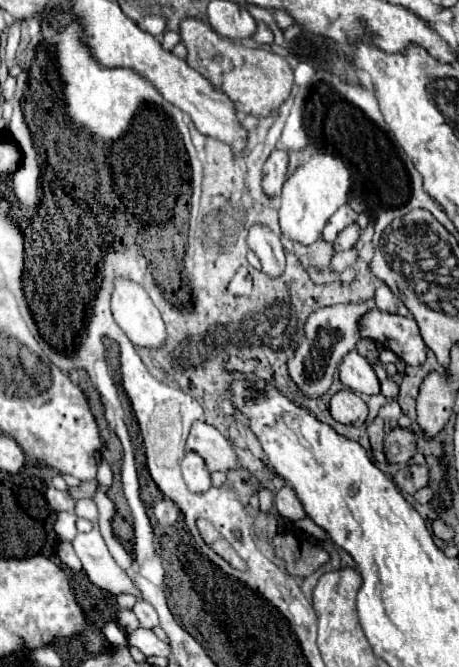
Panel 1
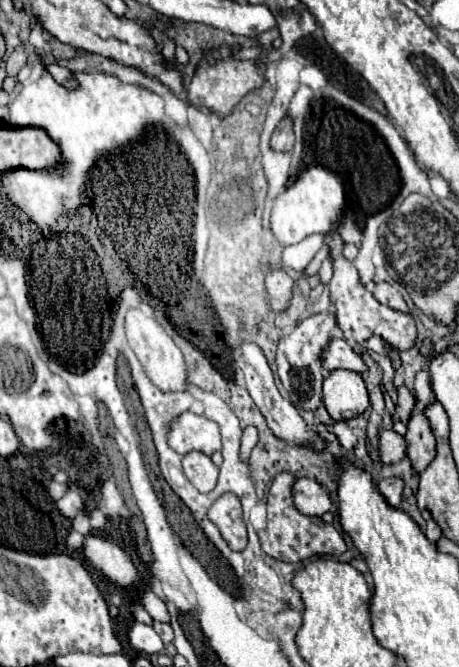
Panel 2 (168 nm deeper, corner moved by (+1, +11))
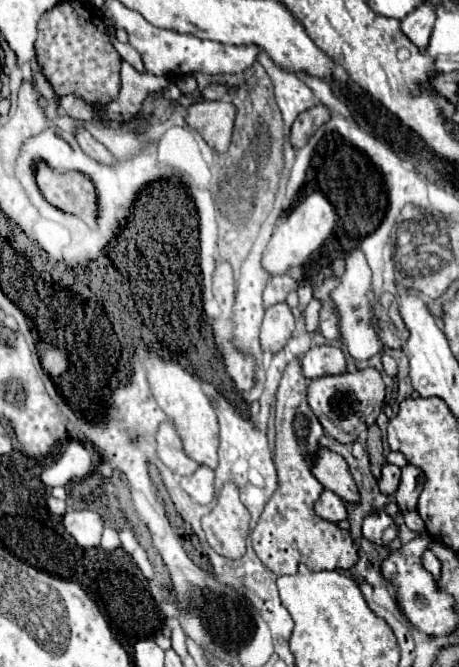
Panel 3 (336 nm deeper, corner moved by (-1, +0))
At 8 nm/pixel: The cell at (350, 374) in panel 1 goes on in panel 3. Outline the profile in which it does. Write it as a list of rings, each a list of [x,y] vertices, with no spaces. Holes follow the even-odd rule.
[[[334,345],[312,347],[302,357],[302,373],[308,379],[318,379],[322,375],[340,375],[346,371],[346,353]]]

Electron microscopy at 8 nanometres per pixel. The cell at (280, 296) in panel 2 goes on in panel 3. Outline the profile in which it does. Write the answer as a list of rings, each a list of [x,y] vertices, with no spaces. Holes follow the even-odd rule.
[[[282,301],[282,303],[270,305],[266,309],[266,317],[262,323],[262,333],[260,333],[262,349],[268,353],[280,351],[292,337],[294,329],[296,329],[296,321],[288,303]]]

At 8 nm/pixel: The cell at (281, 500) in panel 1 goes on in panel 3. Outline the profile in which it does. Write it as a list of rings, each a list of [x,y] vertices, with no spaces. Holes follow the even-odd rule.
[[[324,489],[322,495],[318,497],[318,501],[314,505],[314,511],[316,511],[318,517],[322,517],[326,521],[332,521],[332,523],[338,523],[338,521],[346,519],[344,501],[336,493],[332,493],[328,489]]]

